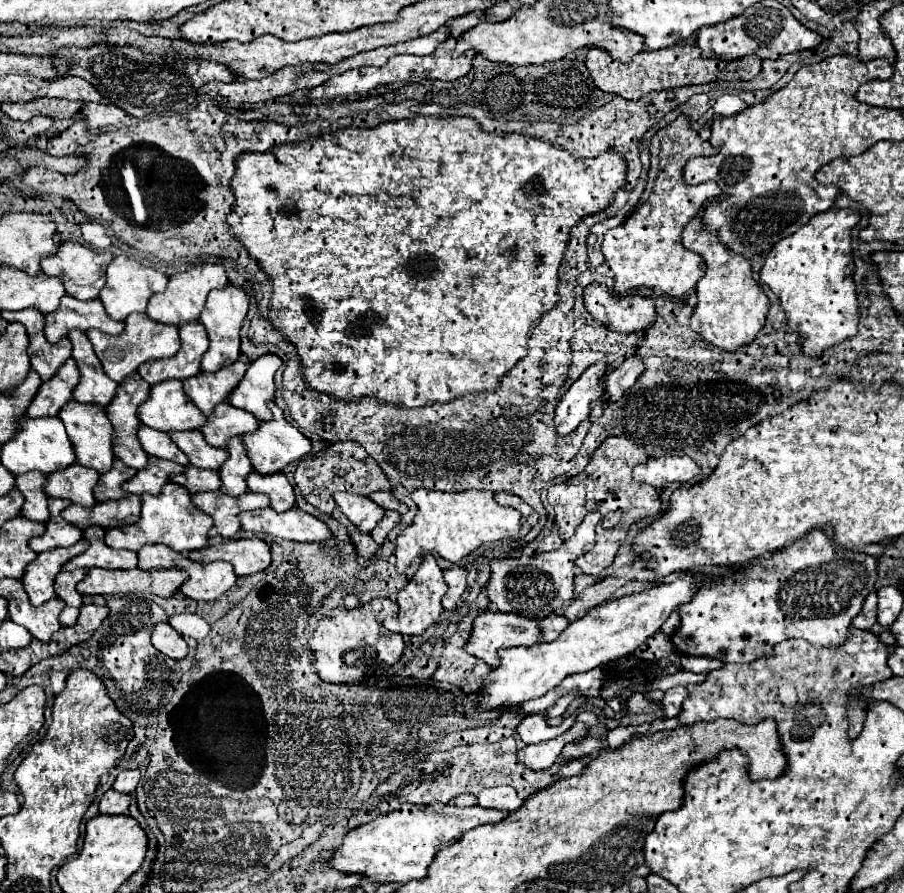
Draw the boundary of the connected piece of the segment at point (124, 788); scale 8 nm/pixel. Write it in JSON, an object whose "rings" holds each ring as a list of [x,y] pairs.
{"rings":[[[125,770],[125,772],[121,772],[121,774],[117,776],[113,788],[115,788],[117,792],[129,792],[129,794],[131,794],[131,792],[135,792],[137,782],[139,782],[139,770]]]}

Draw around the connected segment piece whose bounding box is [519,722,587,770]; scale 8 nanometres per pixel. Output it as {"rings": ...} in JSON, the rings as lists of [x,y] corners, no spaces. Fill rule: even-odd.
{"rings":[[[577,722],[565,734],[561,734],[561,736],[557,736],[553,740],[539,742],[539,744],[531,744],[531,746],[519,750],[519,760],[523,764],[527,764],[527,768],[531,768],[531,770],[549,768],[557,760],[557,756],[561,754],[563,746],[569,744],[571,740],[583,736],[585,730],[587,730],[587,726],[583,722]]]}

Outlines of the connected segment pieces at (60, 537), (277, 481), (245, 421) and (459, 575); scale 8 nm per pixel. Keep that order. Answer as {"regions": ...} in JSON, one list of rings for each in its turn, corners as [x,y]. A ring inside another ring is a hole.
{"regions":[[[[49,498],[49,512],[51,518],[47,522],[47,530],[43,536],[31,538],[29,546],[33,552],[45,552],[53,548],[69,548],[71,544],[79,542],[83,538],[83,532],[69,522],[61,518],[61,510],[69,508],[73,502],[71,500],[61,500],[61,498]]],[[[253,472],[247,478],[247,486],[251,492],[263,492],[271,498],[271,508],[277,512],[285,512],[295,508],[295,492],[285,474],[275,474],[275,476],[259,476]]],[[[223,402],[219,408],[215,408],[215,416],[207,418],[207,428],[203,428],[203,434],[211,446],[227,448],[231,438],[255,432],[255,428],[259,428],[255,416],[251,416],[247,410],[239,410]]],[[[453,566],[453,568],[445,570],[445,582],[449,586],[447,594],[441,600],[445,610],[455,610],[457,608],[457,602],[461,600],[461,594],[467,590],[465,576],[467,576],[467,570],[463,566]]]]}

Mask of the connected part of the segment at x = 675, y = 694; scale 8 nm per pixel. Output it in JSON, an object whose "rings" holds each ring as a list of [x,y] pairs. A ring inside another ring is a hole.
{"rings":[[[676,686],[665,692],[665,698],[661,700],[661,708],[665,710],[667,718],[675,718],[679,714],[679,708],[682,708],[683,700],[687,698],[685,687]]]}

